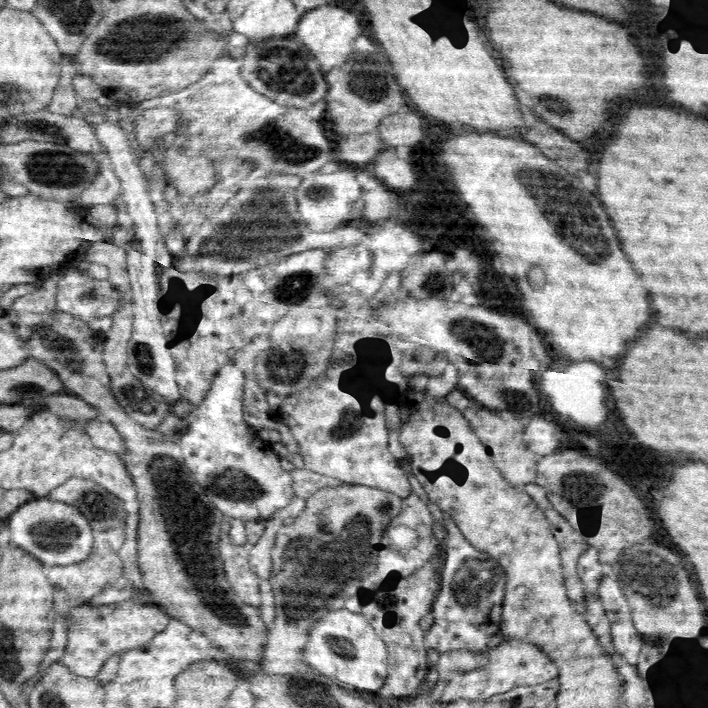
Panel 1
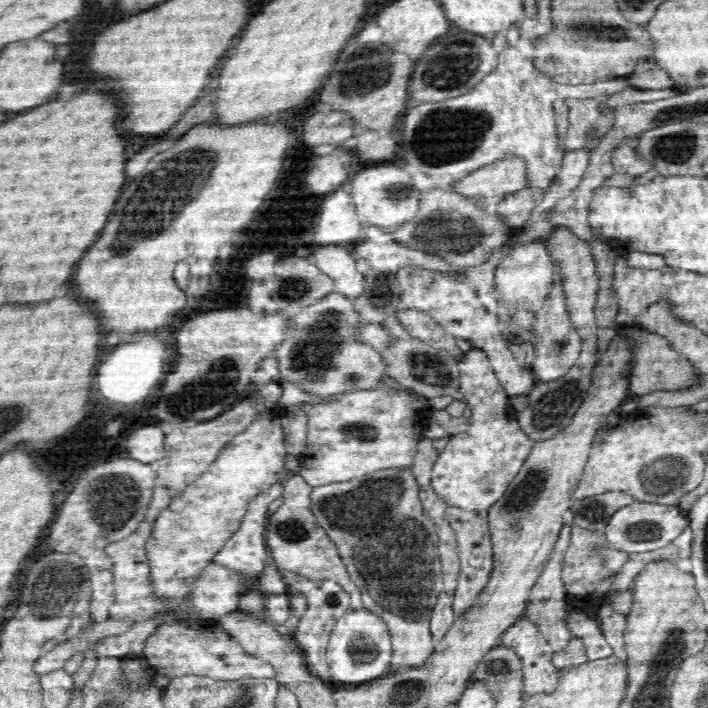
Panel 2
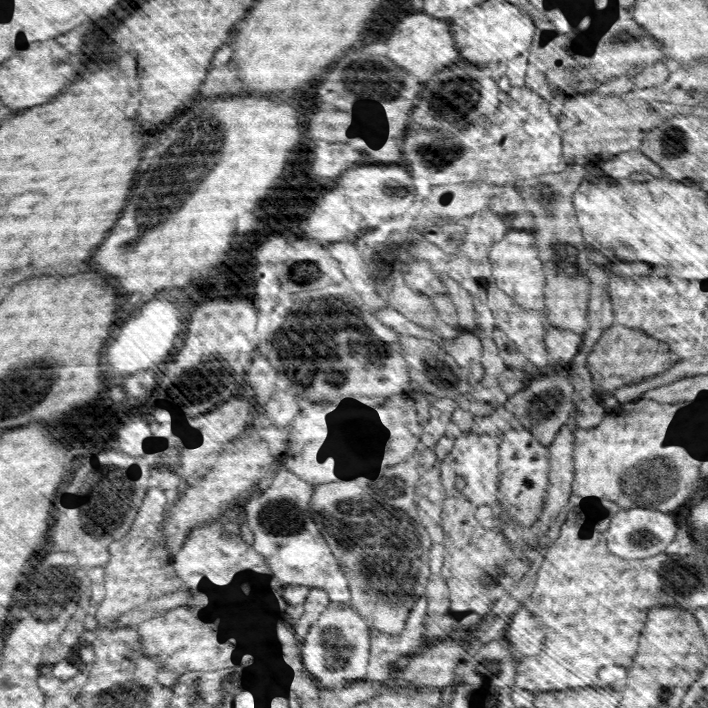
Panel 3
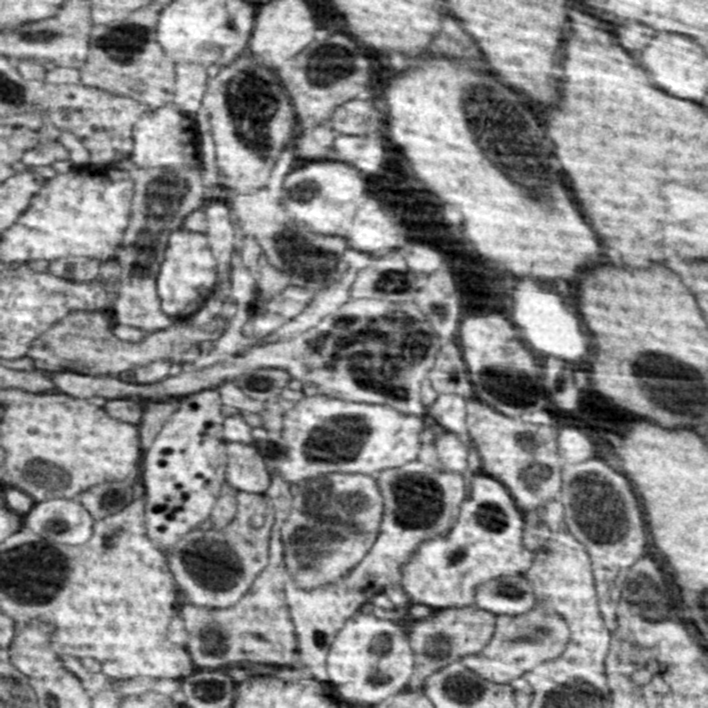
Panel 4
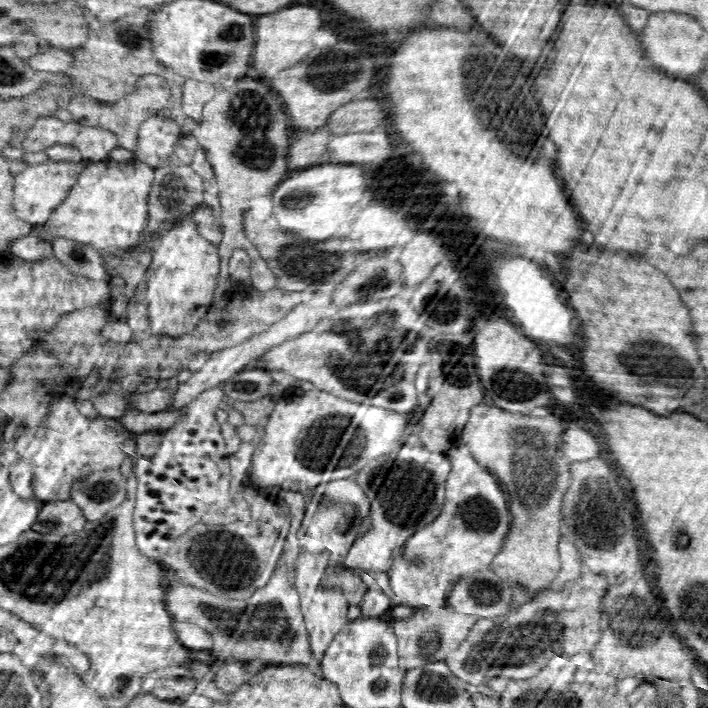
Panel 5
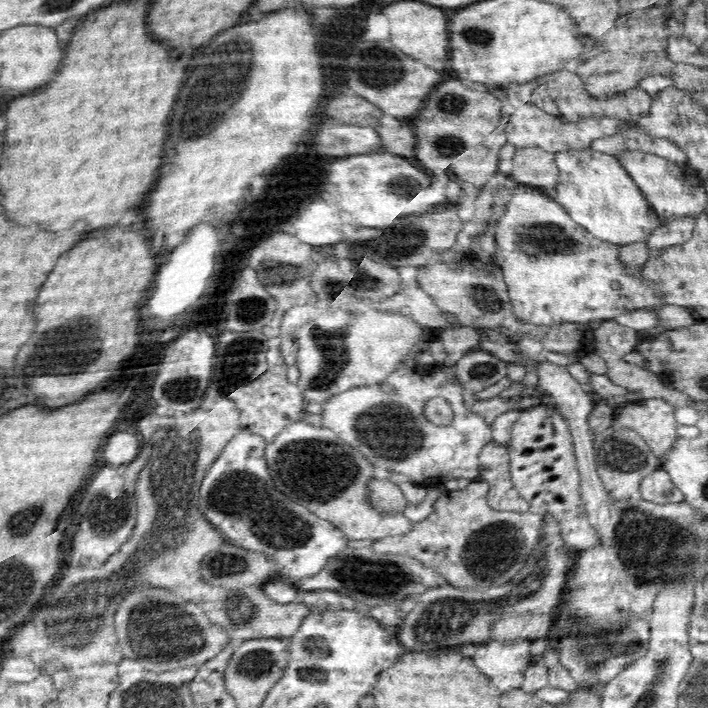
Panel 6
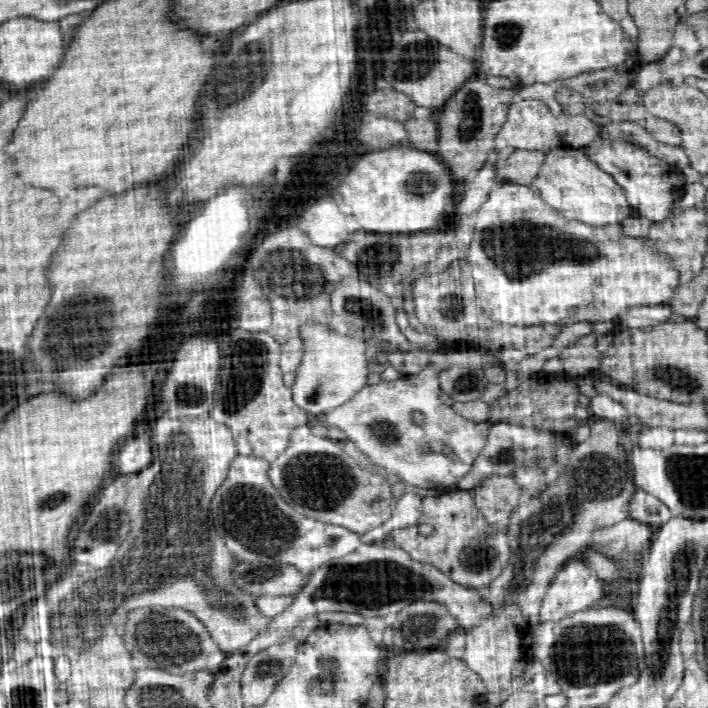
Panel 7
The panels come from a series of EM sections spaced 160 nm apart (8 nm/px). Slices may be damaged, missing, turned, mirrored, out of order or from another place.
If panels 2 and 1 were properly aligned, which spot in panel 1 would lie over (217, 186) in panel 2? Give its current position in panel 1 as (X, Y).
(498, 179)

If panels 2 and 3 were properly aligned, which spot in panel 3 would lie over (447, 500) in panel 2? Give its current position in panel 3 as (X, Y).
(441, 504)

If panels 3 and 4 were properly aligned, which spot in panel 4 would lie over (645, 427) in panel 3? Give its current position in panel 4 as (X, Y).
(53, 423)

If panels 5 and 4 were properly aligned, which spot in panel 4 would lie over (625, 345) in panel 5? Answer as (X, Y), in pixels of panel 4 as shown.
(622, 338)

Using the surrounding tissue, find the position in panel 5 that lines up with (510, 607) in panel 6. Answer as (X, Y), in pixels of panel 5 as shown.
(217, 613)

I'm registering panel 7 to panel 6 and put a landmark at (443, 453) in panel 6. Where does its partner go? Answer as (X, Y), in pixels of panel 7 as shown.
(427, 460)

